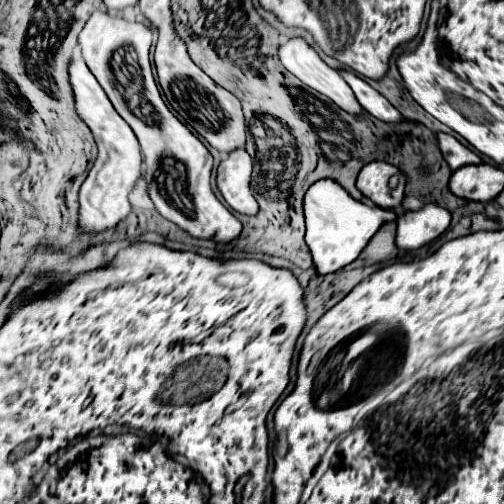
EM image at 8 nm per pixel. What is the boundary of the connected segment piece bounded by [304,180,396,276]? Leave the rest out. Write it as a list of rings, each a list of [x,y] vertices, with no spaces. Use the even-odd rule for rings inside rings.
[[[320,180],[308,188],[304,198],[304,214],[306,214],[306,244],[312,252],[314,266],[322,276],[354,262],[368,244],[368,240],[382,226],[382,222],[396,220],[396,214],[392,210],[370,208],[354,200],[334,180]]]

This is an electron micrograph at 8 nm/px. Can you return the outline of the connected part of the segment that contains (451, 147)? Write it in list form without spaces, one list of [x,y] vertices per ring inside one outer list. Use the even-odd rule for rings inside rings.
[[[436,134],[436,140],[438,140],[438,148],[440,152],[444,154],[448,166],[452,170],[458,170],[460,166],[466,166],[466,164],[480,164],[480,156],[476,152],[472,152],[470,148],[462,146],[454,136],[450,134]]]

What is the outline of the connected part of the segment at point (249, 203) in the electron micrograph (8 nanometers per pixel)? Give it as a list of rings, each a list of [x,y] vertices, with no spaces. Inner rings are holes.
[[[244,148],[230,152],[218,166],[218,190],[226,204],[240,214],[258,214],[258,202],[250,192],[250,178],[250,156]]]

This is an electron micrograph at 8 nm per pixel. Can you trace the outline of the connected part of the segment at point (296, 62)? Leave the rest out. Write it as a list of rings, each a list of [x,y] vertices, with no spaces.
[[[292,38],[292,40],[286,40],[282,46],[280,46],[280,60],[282,60],[282,64],[298,78],[298,80],[302,80],[306,86],[310,86],[312,90],[316,90],[316,92],[320,92],[320,94],[324,94],[326,98],[330,98],[340,110],[348,110],[350,114],[354,114],[354,116],[362,116],[364,114],[364,108],[360,106],[360,102],[356,100],[356,96],[354,96],[354,92],[352,92],[352,88],[346,84],[346,80],[334,70],[334,68],[330,68],[318,54],[316,54],[316,50],[312,48],[312,46],[308,46],[302,38]]]

